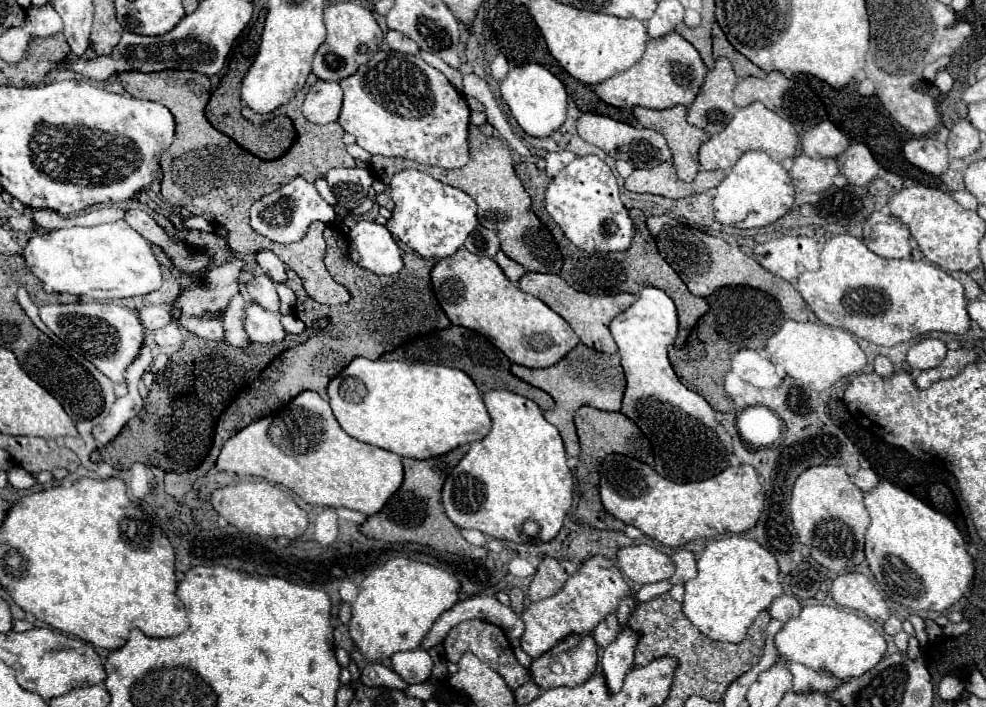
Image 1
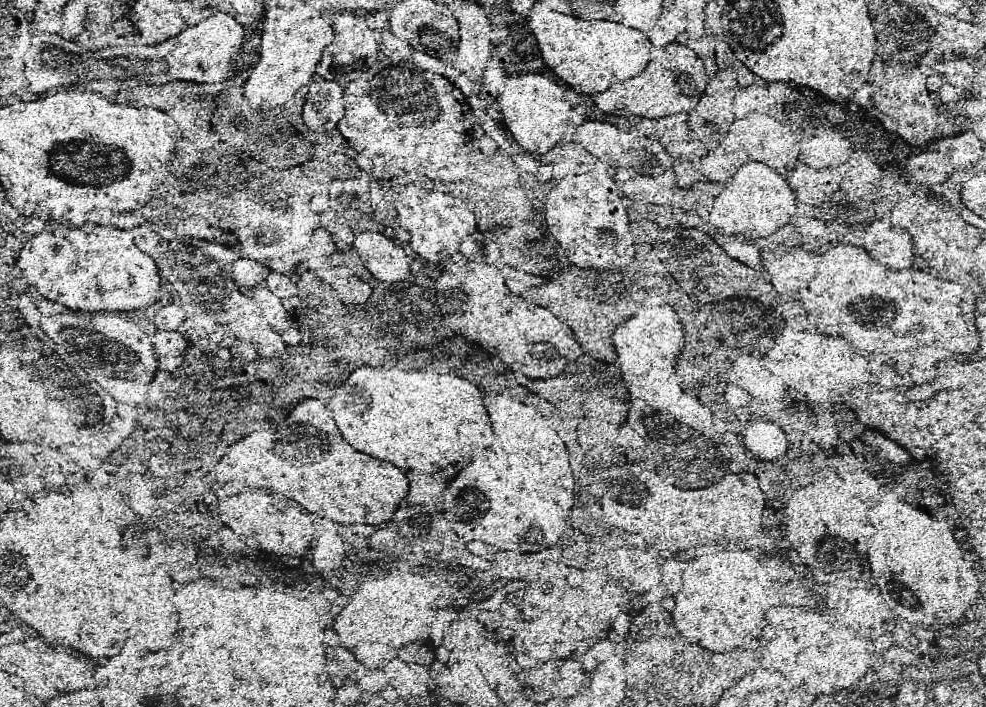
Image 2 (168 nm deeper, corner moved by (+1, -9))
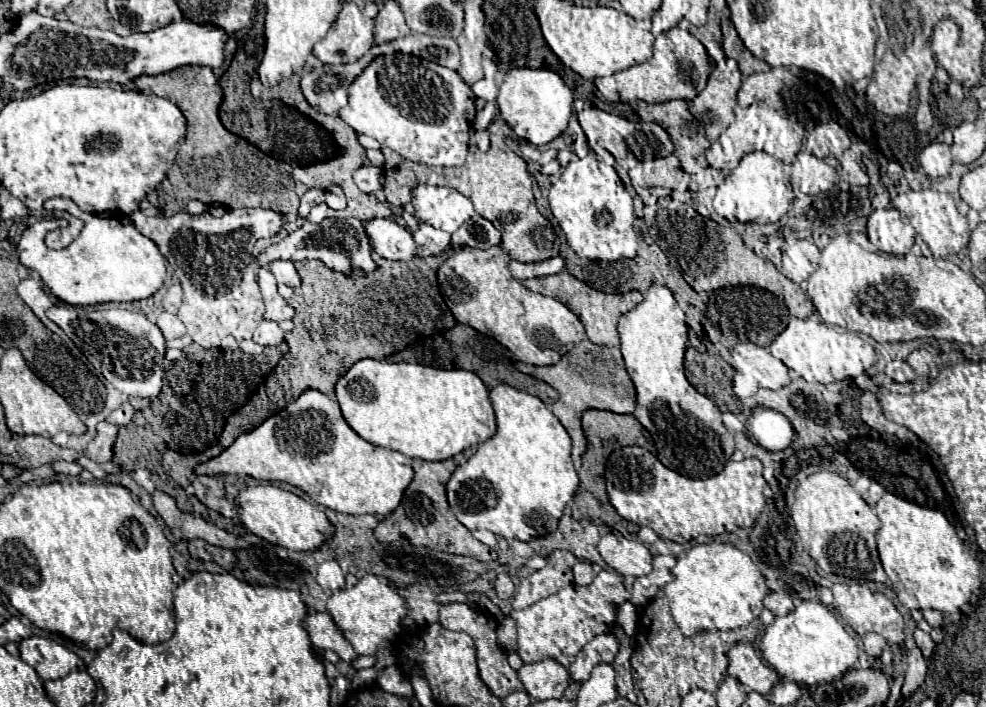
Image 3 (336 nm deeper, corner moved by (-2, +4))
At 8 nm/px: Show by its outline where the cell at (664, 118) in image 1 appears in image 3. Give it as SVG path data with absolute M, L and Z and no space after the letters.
M670 100L670 102L662 102L662 104L646 104L646 102L638 102L636 104L636 112L644 122L656 122L660 124L672 138L674 142L674 154L680 160L684 172L694 174L700 172L704 168L708 168L706 162L706 150L710 148L710 140L704 134L704 126L688 112L688 104L686 100Z

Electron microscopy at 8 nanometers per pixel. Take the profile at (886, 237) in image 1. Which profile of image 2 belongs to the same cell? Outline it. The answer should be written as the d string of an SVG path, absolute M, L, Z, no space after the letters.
M873 221L863 235L863 251L891 269L907 269L913 263L911 243L903 229L883 221Z

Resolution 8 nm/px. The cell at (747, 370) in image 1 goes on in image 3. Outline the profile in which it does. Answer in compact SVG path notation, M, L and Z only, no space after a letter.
M754 342L736 344L732 348L732 366L740 374L754 376L758 384L768 390L780 390L790 384L788 368L766 348Z

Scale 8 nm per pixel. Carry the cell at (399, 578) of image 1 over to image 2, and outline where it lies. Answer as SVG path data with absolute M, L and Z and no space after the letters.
M401 570L383 572L383 575L377 575L377 579L361 585L353 593L351 603L337 615L335 627L343 645L355 653L359 661L371 667L385 667L401 647L417 639L425 639L437 597L439 589L431 587L417 575Z

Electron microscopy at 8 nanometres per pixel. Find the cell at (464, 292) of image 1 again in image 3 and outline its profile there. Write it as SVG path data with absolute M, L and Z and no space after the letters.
M466 246L438 268L440 292L460 324L468 324L478 332L482 332L484 326L520 362L552 366L574 344L586 338L584 326L578 316L556 298L536 294L522 286L510 274L508 262L510 256L500 246L492 246L490 250L474 250Z

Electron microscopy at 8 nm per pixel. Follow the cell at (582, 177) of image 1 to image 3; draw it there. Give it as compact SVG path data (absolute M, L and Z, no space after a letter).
M590 152L588 158L570 162L568 168L564 168L560 180L556 180L550 188L548 202L570 248L580 258L614 262L636 256L638 236L634 234L636 214L633 198L626 192L616 170L604 164L594 152Z

